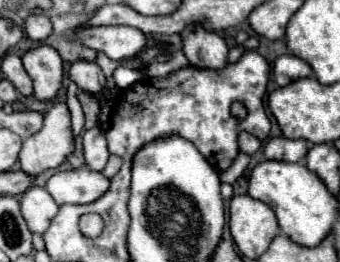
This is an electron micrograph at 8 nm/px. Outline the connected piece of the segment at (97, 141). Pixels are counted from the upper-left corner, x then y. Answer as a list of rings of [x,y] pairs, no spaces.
[[[100,127],[86,131],[86,165],[92,171],[102,171],[108,161],[108,149],[106,149],[106,137]]]

